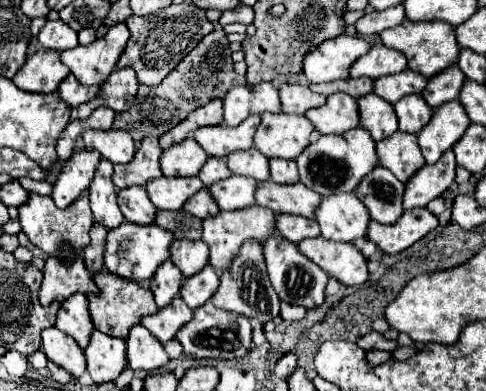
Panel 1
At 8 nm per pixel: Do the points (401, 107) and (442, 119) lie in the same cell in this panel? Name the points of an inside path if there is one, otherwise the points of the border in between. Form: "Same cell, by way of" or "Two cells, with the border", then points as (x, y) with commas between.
Two cells, with the border (417, 135), (431, 121), (432, 115), (434, 114), (434, 110)

